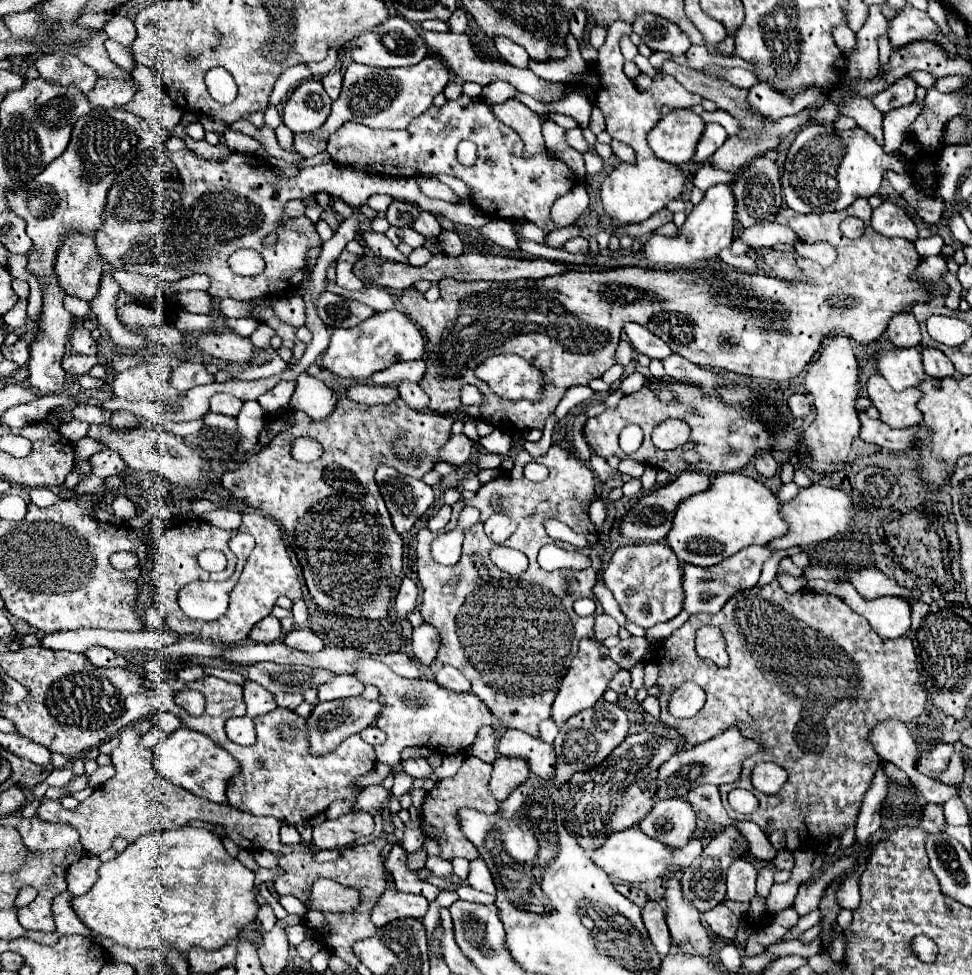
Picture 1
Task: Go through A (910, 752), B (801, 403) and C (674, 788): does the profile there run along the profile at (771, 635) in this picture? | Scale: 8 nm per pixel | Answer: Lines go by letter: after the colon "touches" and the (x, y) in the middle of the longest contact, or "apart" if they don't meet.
A: touches (876, 726)
B: apart
C: touches (748, 758)

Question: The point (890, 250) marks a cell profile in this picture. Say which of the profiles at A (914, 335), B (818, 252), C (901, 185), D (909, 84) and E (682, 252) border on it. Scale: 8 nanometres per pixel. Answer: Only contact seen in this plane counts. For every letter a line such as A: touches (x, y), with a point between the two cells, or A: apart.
A: touches (892, 317)
B: touches (814, 260)
C: apart
D: apart
E: touches (677, 268)

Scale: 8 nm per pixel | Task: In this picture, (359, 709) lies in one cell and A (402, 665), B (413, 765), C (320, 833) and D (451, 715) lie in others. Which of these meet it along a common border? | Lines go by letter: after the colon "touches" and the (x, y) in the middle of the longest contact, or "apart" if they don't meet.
A: apart
B: apart
C: apart
D: touches (379, 714)

